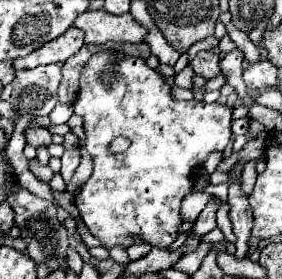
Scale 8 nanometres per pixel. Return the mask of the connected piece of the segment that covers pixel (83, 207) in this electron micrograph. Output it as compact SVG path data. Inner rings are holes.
M101 50L101 52L97 52L95 56L91 56L89 62L87 62L87 64L83 66L83 70L81 70L81 80L79 80L79 82L81 82L81 84L79 84L81 90L79 90L79 96L77 96L75 104L73 104L73 108L75 108L75 114L81 114L83 120L85 120L85 124L83 124L85 134L87 134L85 150L87 150L89 154L93 154L95 170L93 170L93 174L91 174L91 178L87 180L87 184L75 194L75 204L77 204L77 208L79 208L81 216L83 216L83 220L85 220L85 224L87 224L89 232L91 232L91 234L101 242L101 246L105 246L105 248L115 248L115 246L129 248L129 246L133 244L133 238L139 236L143 242L167 250L167 248L177 240L177 232L179 232L179 228L181 228L181 224L183 224L183 218L181 218L181 200L183 200L187 194L191 194L191 190L193 190L193 168L201 166L201 164L207 160L207 156L209 156L211 152L215 152L215 150L225 150L225 146L227 146L227 142L229 142L229 138L231 138L231 110L229 110L227 106L221 106L221 104L207 104L207 102L197 102L197 100L193 100L193 102L183 102L183 100L171 98L169 86L163 82L163 78L159 76L159 72L155 72L153 68L149 68L149 66L145 64L143 58L139 58L139 56L129 56L129 54L125 54L123 58L115 58L113 50ZM105 74L117 74L117 78L107 86L107 84L103 82L103 76L105 76ZM115 136L125 136L125 138L131 140L131 146L129 146L127 152L123 152L123 154L111 154L111 152L109 152L109 144L111 144L111 140L113 140Z

